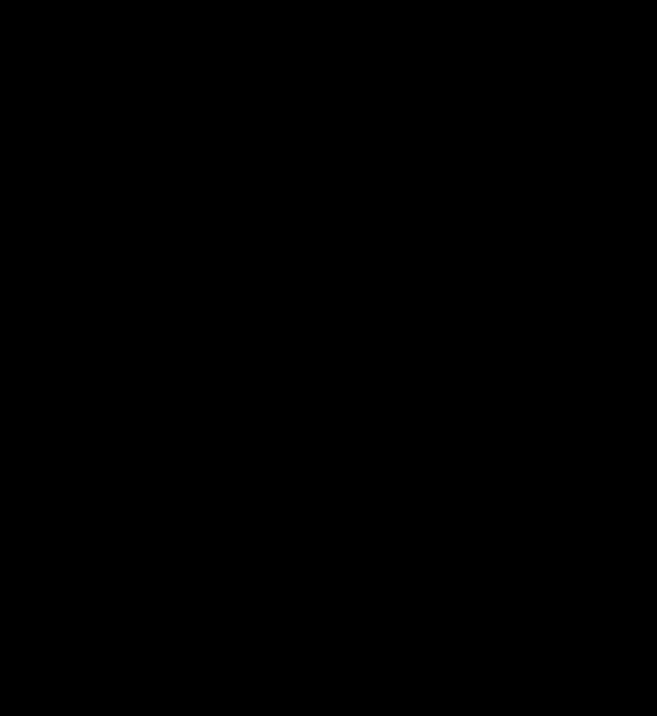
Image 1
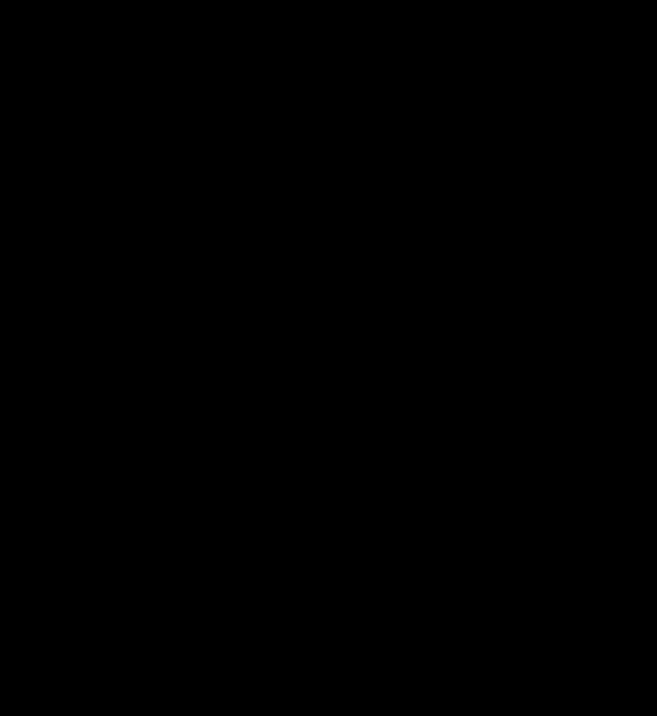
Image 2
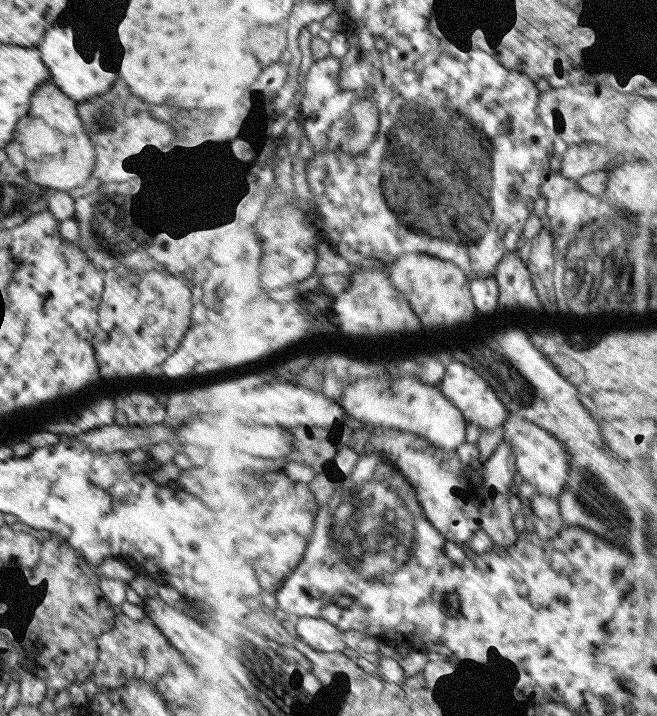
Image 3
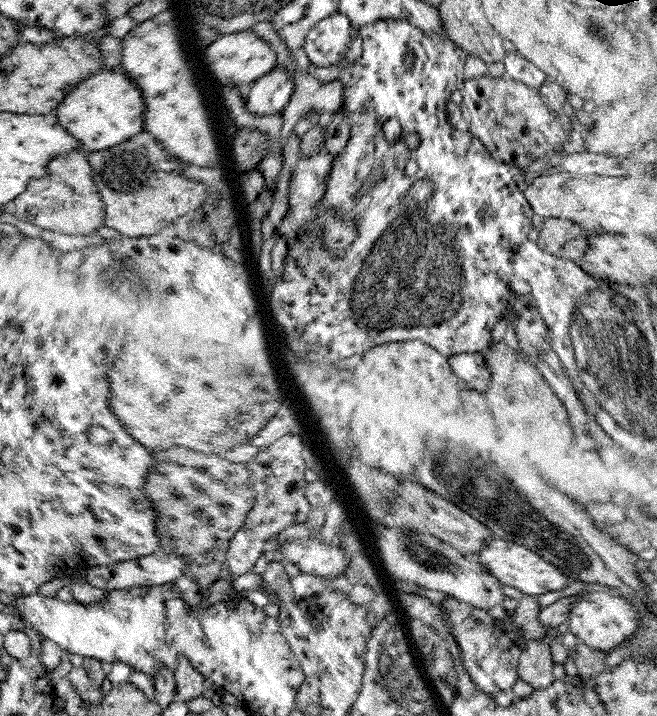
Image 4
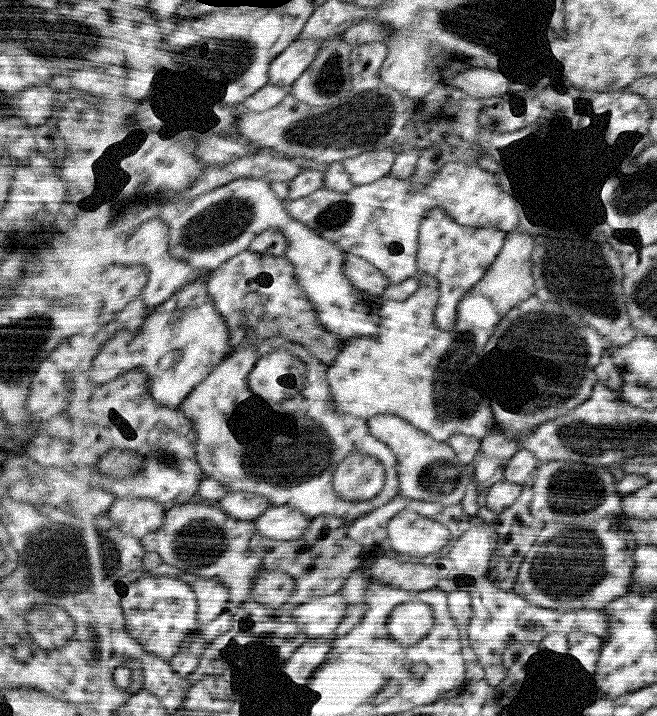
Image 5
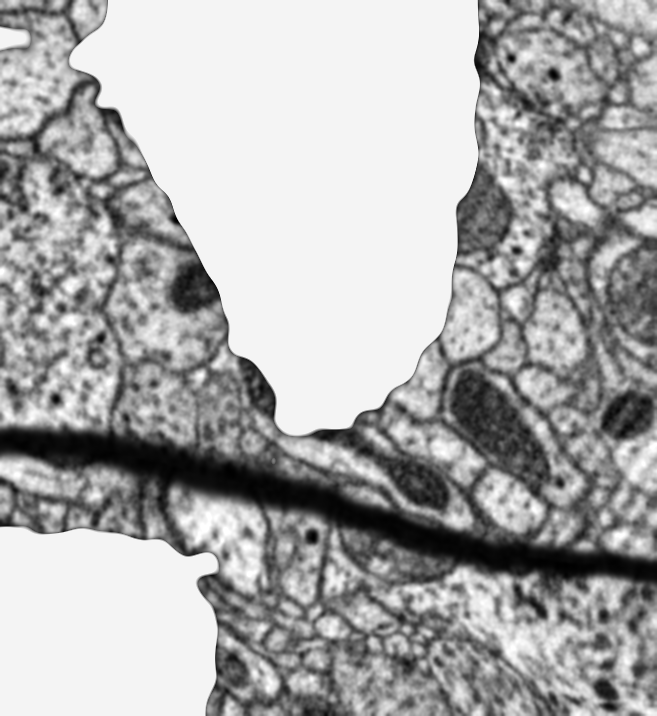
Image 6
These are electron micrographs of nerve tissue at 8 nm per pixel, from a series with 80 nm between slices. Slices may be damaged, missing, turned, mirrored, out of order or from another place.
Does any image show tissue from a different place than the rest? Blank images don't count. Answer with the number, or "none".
5

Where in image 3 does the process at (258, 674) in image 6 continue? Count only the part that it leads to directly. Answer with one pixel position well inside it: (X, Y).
(193, 642)

